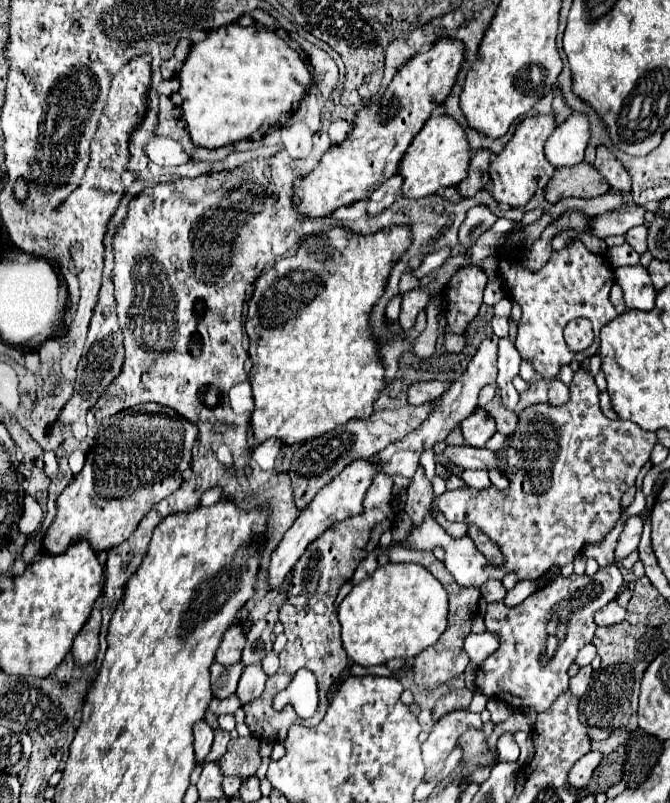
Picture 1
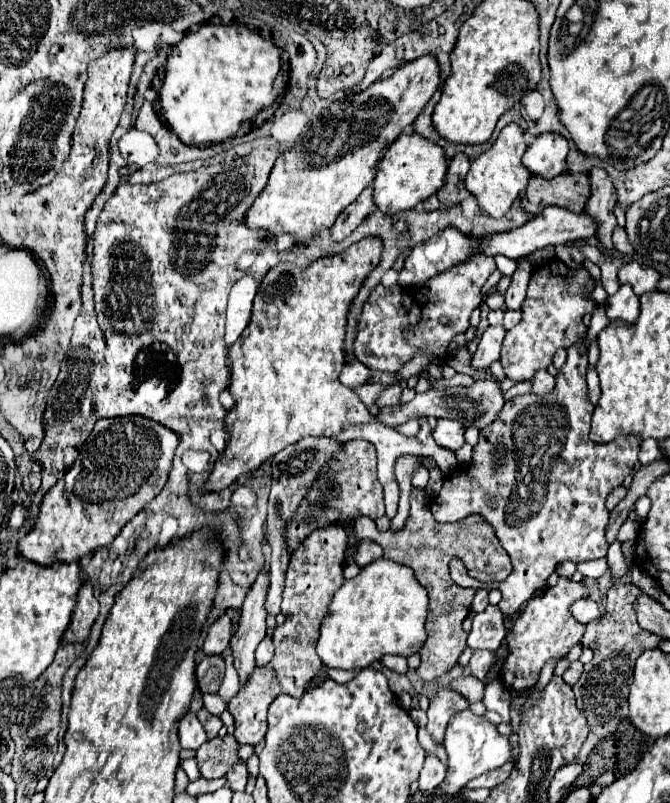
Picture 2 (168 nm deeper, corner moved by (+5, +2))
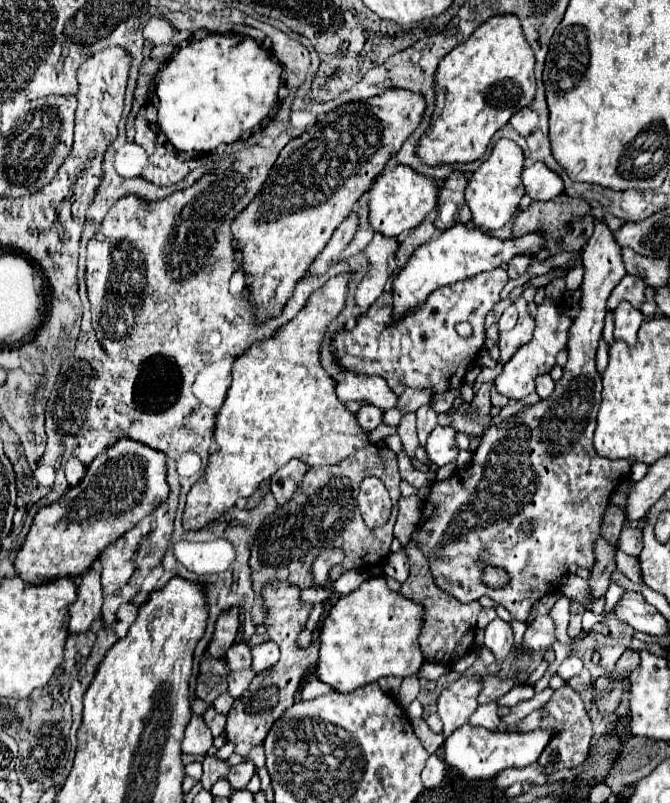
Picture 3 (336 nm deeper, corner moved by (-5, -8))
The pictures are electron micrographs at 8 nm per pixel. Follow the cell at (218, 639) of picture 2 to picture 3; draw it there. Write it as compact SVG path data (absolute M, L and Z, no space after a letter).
M226 611L226 615L220 615L220 619L216 623L214 637L212 637L212 643L208 647L208 653L214 659L222 659L226 655L226 651L234 645L238 627L240 627L240 621L238 621L236 611Z

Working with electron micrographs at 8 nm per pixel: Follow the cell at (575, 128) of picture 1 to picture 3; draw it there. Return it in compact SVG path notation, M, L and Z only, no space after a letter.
M542 161L526 167L522 171L522 181L524 181L526 193L534 201L548 201L564 191L562 177Z

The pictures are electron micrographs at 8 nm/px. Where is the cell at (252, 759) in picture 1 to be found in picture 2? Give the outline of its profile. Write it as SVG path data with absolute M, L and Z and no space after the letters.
M232 735L210 739L196 751L196 761L200 775L204 779L218 779L228 773L228 769L238 761L238 743Z

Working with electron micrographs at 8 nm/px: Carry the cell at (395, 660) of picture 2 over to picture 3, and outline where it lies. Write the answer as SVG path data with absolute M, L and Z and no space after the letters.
M410 675L410 677L404 677L402 679L402 687L398 691L398 703L406 709L418 695L418 689L420 689L420 681L416 675Z

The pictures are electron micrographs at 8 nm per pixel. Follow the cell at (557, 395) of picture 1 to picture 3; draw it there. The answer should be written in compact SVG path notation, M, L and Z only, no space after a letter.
M538 375L538 379L536 379L536 393L542 399L546 399L546 397L552 395L552 391L554 391L554 379L550 375Z

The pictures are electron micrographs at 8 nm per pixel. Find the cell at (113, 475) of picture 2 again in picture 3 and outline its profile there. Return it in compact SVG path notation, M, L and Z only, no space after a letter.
M118 439L86 467L86 477L76 487L72 487L60 501L38 511L26 535L26 541L14 561L18 575L34 585L50 583L68 575L84 575L108 545L116 543L126 531L130 531L136 523L150 515L150 511L154 511L162 501L168 499L168 493L170 487L166 481L166 453L134 439Z

